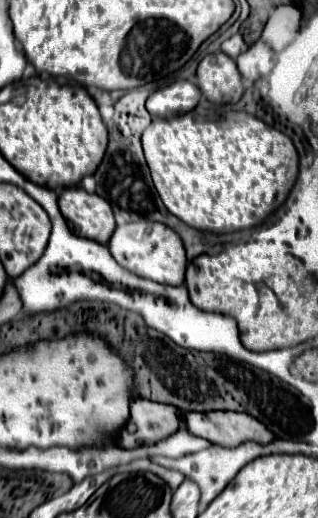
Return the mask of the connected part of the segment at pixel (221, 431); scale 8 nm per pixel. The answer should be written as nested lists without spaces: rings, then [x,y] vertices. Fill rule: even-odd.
[[[208,411],[208,413],[184,413],[186,429],[198,437],[204,437],[222,447],[236,447],[238,443],[272,443],[276,437],[272,431],[258,423],[252,415],[234,411]]]

